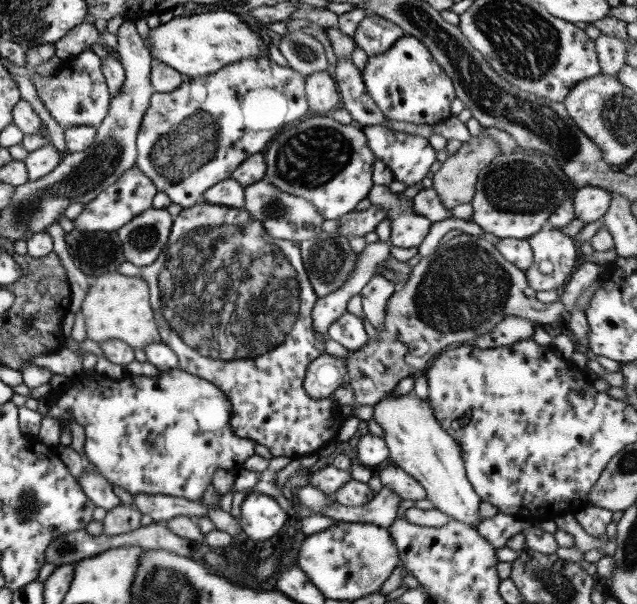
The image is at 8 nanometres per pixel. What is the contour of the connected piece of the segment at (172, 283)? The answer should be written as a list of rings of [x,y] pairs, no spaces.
[[[197,202],[191,208],[181,209],[173,218],[165,246],[161,248],[161,252],[152,264],[136,267],[131,262],[123,262],[116,273],[122,276],[141,278],[147,284],[149,305],[154,315],[160,342],[169,346],[177,355],[177,368],[203,380],[208,380],[226,397],[231,406],[229,429],[235,438],[255,440],[257,444],[265,446],[271,456],[285,456],[290,459],[317,454],[320,448],[336,440],[337,430],[339,430],[341,422],[346,420],[339,413],[340,406],[333,401],[331,395],[324,398],[323,401],[312,400],[303,388],[303,378],[307,365],[324,352],[324,343],[323,339],[318,338],[312,329],[310,312],[318,297],[313,293],[308,282],[298,242],[270,237],[265,232],[261,222],[259,220],[254,221],[251,214],[243,208],[227,208],[219,204]]]

